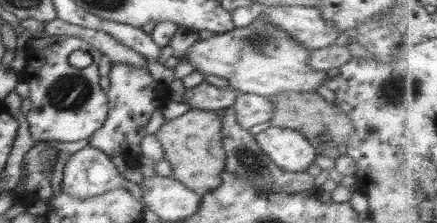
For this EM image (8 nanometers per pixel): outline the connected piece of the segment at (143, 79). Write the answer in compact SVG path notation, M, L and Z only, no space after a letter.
M112 63L112 70L108 74L110 89L107 92L108 112L105 123L89 138L89 146L98 148L108 156L122 156L124 162L132 167L142 156L140 142L148 135L144 126L148 124L150 116L168 102L170 97L168 85L151 77L144 68L134 68L128 64Z

